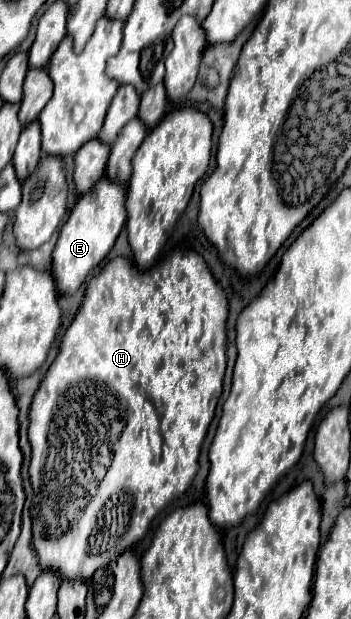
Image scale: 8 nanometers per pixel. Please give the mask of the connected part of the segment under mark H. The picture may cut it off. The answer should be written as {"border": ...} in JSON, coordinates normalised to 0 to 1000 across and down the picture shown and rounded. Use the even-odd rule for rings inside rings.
{"border":[[[501,402],[467,418],[450,431],[433,431],[410,441],[376,435],[365,418],[330,415],[296,428],[296,435],[256,454],[239,489],[217,506],[205,525],[188,532],[177,544],[171,567],[142,590],[137,603],[125,606],[80,677],[80,709],[91,719],[91,745],[85,745],[85,777],[97,790],[91,806],[91,884],[108,897],[120,919],[148,919],[177,929],[177,935],[256,935],[268,922],[313,906],[325,906],[348,890],[365,890],[387,874],[410,868],[427,855],[433,838],[473,819],[479,809],[524,800],[541,787],[558,761],[564,761],[564,735],[593,696],[593,687],[610,674],[615,651],[632,638],[638,622],[638,599],[644,599],[644,512],[650,512],[650,486],[644,473],[598,441],[587,422],[541,402]],[[154,803],[160,816],[171,819],[171,838],[154,838]]]}

